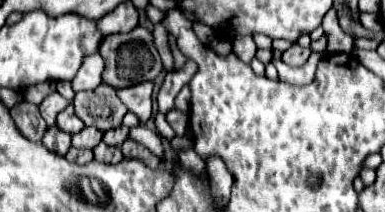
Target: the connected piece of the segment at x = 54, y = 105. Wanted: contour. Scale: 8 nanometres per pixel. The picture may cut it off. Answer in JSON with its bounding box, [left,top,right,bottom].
[38,92,68,126]

